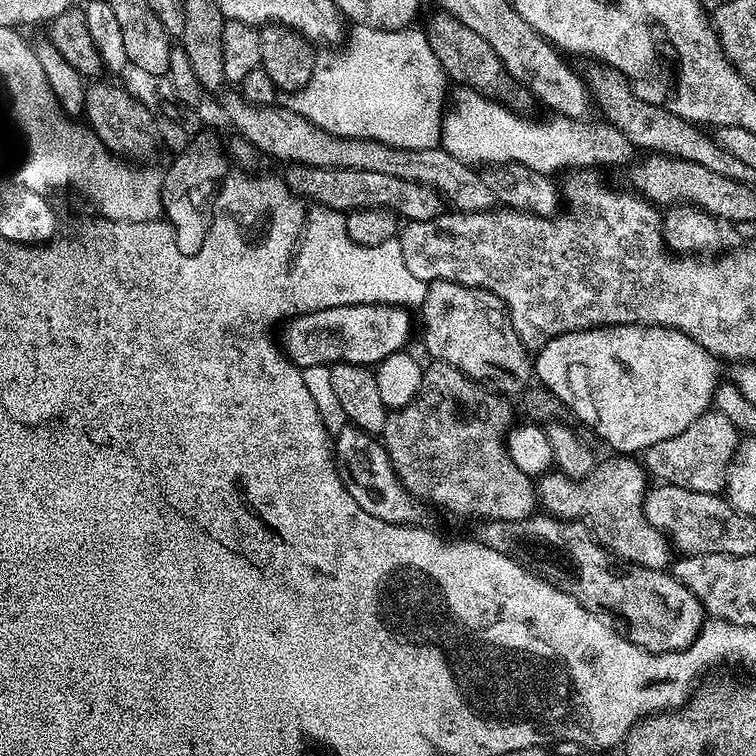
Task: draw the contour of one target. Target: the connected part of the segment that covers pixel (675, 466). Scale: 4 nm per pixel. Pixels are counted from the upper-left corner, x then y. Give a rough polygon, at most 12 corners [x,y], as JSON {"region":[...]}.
{"region":[[709,410],[643,449],[649,477],[725,491],[742,433]]}

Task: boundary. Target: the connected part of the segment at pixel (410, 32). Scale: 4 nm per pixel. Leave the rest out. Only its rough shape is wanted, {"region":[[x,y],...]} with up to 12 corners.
{"region":[[417,26],[347,33],[316,123],[437,147],[450,80]]}

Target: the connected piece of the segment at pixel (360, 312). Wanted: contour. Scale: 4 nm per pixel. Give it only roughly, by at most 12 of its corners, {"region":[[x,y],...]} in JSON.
{"region":[[339,304],[283,325],[302,370],[376,366],[412,336],[407,307]]}

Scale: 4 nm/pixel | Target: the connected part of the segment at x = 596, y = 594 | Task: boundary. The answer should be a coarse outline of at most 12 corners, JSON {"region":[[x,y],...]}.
{"region":[[536,514],[572,544],[584,608],[648,652],[690,646],[704,605],[671,571],[611,564],[580,522]]}

